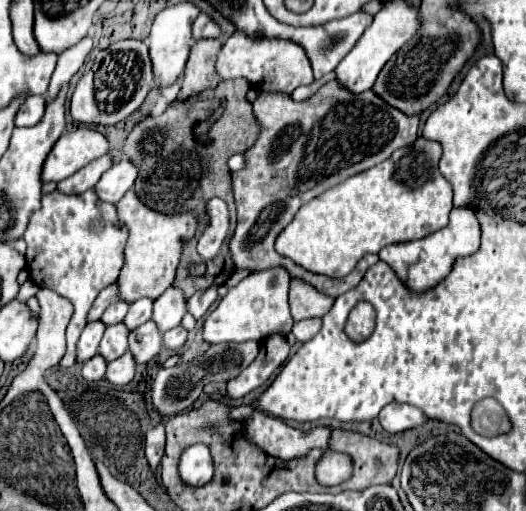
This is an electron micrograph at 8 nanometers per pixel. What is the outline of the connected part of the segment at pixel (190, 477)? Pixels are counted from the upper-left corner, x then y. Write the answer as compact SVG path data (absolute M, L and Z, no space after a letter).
M191 445L183 451L181 463L179 463L179 475L185 483L194 487L207 484L214 475L214 463L207 449L207 445Z

